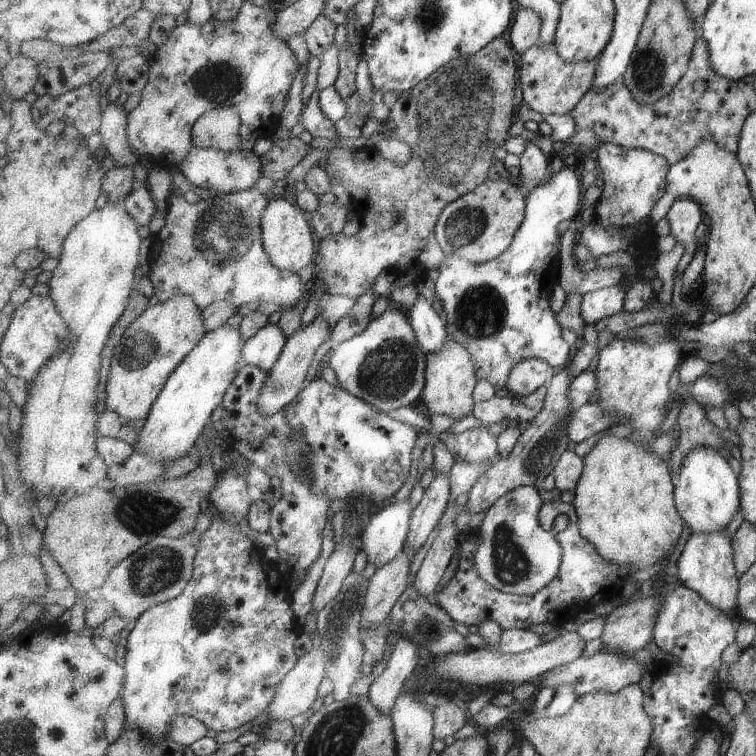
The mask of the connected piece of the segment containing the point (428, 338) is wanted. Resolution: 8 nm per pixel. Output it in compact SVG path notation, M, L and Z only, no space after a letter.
M419 296L417 304L408 312L418 342L426 354L441 352L445 348L445 342L449 336L448 324L439 316L439 313L439 305L436 302L429 304L423 296Z

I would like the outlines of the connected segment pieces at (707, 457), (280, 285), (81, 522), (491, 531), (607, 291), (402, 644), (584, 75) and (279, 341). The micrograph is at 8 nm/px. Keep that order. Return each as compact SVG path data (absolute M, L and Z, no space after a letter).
M697 446L683 460L681 474L674 482L675 505L691 534L723 530L742 507L740 481L727 461L711 446Z
M255 188L239 193L217 192L214 198L199 200L195 204L189 204L183 195L183 192L170 194L166 226L153 244L153 254L157 252L163 258L151 256L151 265L146 269L159 302L165 302L177 294L191 294L201 311L211 307L217 300L230 301L237 307L249 302L274 302L285 310L295 308L305 296L313 296L314 291L309 294L305 282L297 274L275 267L264 248L262 215L271 202L270 195L259 194Z
M210 459L201 462L199 467L195 468L190 474L178 478L159 478L155 481L150 481L149 483L130 486L119 486L119 484L115 484L113 480L105 478L105 480L101 480L101 483L97 484L97 486L95 486L90 492L87 492L87 494L81 494L81 496L75 496L75 498L71 498L71 500L67 500L67 502L58 503L54 511L47 518L48 522L46 529L44 530L44 545L47 548L47 551L54 557L54 560L59 564L71 585L81 595L88 596L96 589L101 590L106 582L106 578L110 576L110 573L116 567L119 567L119 564L122 564L127 558L130 558L141 548L146 547L152 539L159 536L171 539L183 538L183 536L187 536L189 532L193 532L198 526L197 522L199 522L199 516L202 515L203 510L208 505L209 498L211 498L211 492L213 492L215 486L219 486L219 474L215 472L215 468L213 468Z
M521 486L487 510L483 524L476 531L479 548L473 556L479 575L496 590L513 595L533 597L555 580L563 564L563 544L557 536L543 528L540 511L544 501L537 488Z
M619 284L583 295L581 316L586 324L594 324L623 311L629 285Z
M399 636L396 647L392 652L382 675L375 679L367 693L371 703L387 717L392 717L396 703L407 680L410 680L419 664L419 646Z
M540 42L535 44L521 58L520 83L524 102L541 115L570 115L575 106L593 88L593 80L598 71L598 60L567 63L557 53L554 42L549 47L543 47Z
M269 324L246 342L243 348L243 362L245 365L259 366L265 372L270 372L281 357L287 340L287 334L281 330L279 324Z

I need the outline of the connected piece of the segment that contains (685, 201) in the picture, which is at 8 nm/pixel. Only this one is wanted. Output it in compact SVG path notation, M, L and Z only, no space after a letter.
M689 198L678 199L666 218L671 226L671 235L677 238L678 244L683 244L687 253L695 254L699 247L697 228L706 222L701 206Z

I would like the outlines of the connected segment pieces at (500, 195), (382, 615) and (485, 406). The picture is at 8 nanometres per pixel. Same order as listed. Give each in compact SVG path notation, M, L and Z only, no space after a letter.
M495 175L483 182L475 191L446 206L439 218L436 236L446 255L465 258L473 264L485 264L502 256L526 220L528 199L517 181Z
M403 550L389 564L377 568L376 573L370 578L361 622L364 633L391 617L395 604L409 586L407 576L411 572L414 555Z
M547 386L539 388L531 396L497 397L484 402L477 402L473 406L472 416L481 420L482 425L491 425L502 418L508 418L509 422L531 423L537 414L541 413L543 402L548 394Z

